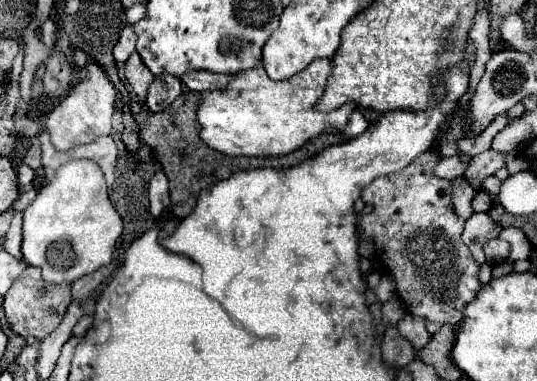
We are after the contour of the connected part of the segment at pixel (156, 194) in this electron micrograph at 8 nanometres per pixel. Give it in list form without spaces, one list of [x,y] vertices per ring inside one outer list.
[[[160,171],[156,173],[148,183],[148,199],[150,199],[150,213],[154,217],[160,217],[160,213],[168,207],[170,195],[168,195],[168,179]]]

